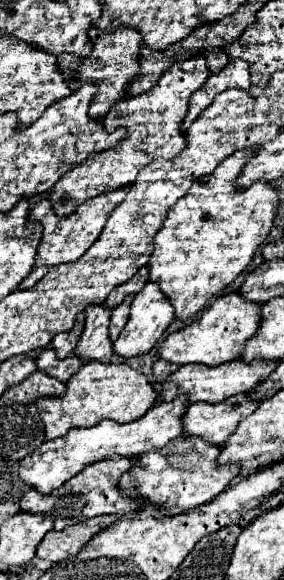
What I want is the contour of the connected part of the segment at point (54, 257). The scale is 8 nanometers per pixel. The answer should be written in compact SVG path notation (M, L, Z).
M131 184L129 186L121 186L119 190L103 192L101 196L91 198L89 202L83 202L81 206L77 206L77 210L73 214L69 214L69 216L55 214L53 202L49 202L49 198L43 198L43 200L35 202L35 206L29 212L29 218L33 218L33 220L37 220L37 222L43 224L41 250L37 250L35 268L31 270L31 274L23 280L23 284L19 288L33 288L35 282L41 280L47 274L49 266L57 266L57 264L63 264L63 262L75 262L75 260L79 260L87 252L87 248L99 238L99 234L101 234L101 230L105 226L105 220L121 204L121 200L127 196L129 190L131 190Z

